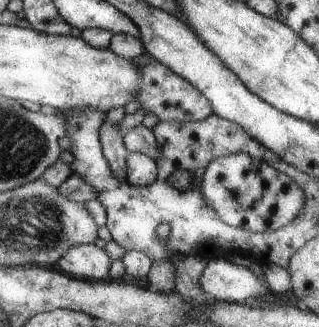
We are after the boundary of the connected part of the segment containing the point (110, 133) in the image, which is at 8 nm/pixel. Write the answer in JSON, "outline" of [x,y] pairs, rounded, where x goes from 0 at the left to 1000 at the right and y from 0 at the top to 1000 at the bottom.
{"outline":[[[329,370],[313,391],[313,437],[348,511],[348,523],[367,535],[367,547],[379,547],[379,557],[395,554],[392,547],[392,505],[395,483],[408,462],[386,434],[386,416],[392,398],[382,398],[373,382],[348,382]]]}

